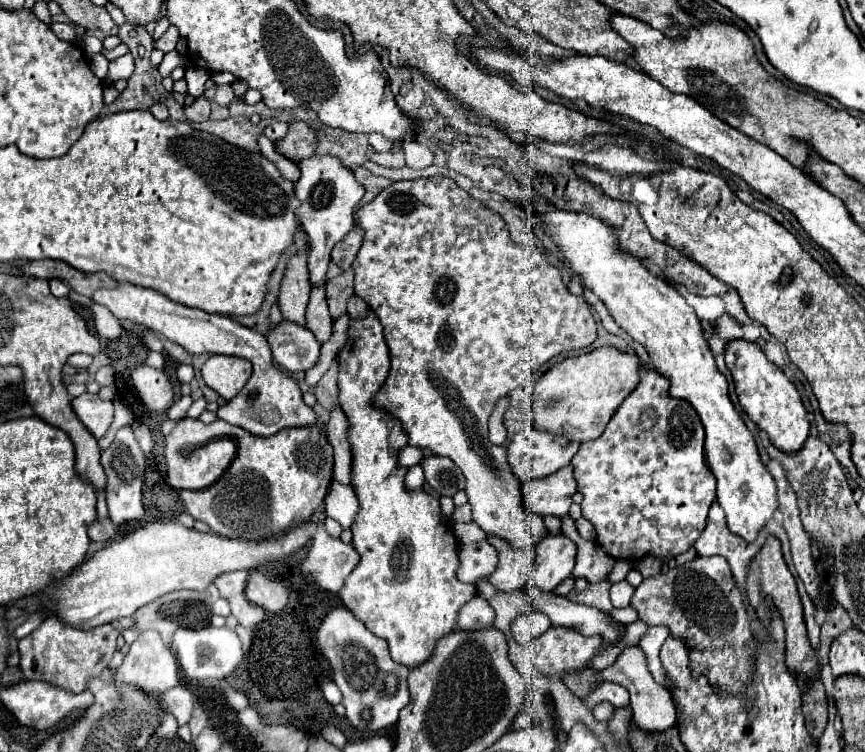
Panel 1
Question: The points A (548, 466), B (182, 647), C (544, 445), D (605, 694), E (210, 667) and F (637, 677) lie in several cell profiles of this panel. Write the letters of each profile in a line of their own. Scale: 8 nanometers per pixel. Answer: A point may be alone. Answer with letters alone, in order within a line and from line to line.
A C
B E
D
F

